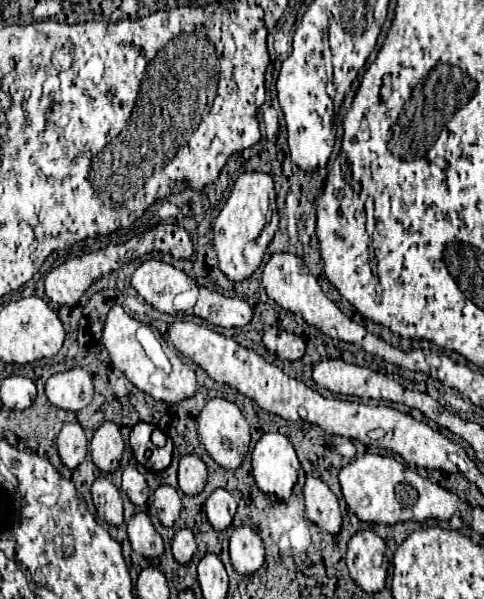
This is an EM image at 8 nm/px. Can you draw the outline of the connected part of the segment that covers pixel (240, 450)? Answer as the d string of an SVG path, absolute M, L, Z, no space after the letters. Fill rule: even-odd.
M212 398L204 406L204 410L200 412L200 420L198 420L198 436L200 436L206 452L212 456L212 460L226 470L240 468L240 464L250 448L250 426L248 426L246 418L242 416L240 408L234 402L228 402L224 398Z

